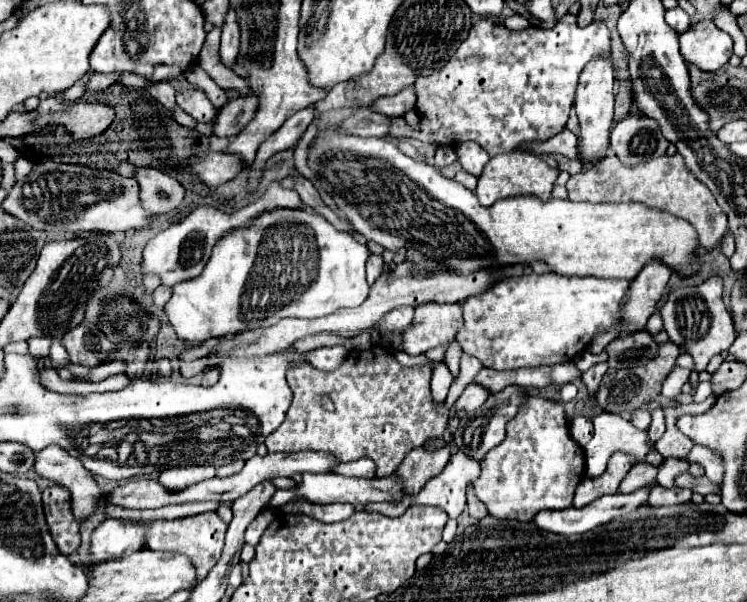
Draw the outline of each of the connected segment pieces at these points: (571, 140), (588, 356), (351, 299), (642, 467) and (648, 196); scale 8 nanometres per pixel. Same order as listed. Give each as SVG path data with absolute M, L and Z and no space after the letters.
M568 129L542 143L522 143L518 151L528 151L532 155L564 155L568 159L582 161L582 157L578 157L578 137Z
M586 351L586 353L582 353L582 355L576 359L576 365L578 365L578 369L580 369L580 371L588 371L590 367L598 365L600 361L607 361L607 354L605 351L598 353L598 355L594 355L594 353Z
M276 209L276 211L266 211L258 217L252 219L252 227L242 227L232 231L230 235L226 235L224 239L220 239L212 251L210 261L206 263L204 271L200 273L200 277L194 277L190 281L182 281L178 285L174 285L174 295L170 297L170 301L166 303L166 315L176 331L176 335L182 341L188 343L204 343L212 337L224 337L224 335L234 335L234 333L242 333L248 329L260 329L260 327L270 327L274 323L278 323L284 317L300 317L300 319L316 319L316 317L324 317L330 315L342 307L358 307L362 305L362 301L368 297L368 283L366 283L366 273L364 273L364 265L370 257L370 251L366 249L366 245L358 243L352 235L338 231L334 225L330 225L322 215L316 213L308 213L308 211L296 211L296 209Z
M636 463L628 471L628 475L622 479L618 491L620 493L630 493L632 489L642 489L642 485L654 483L656 481L656 475L658 475L658 467L652 467L648 463Z
M608 151L606 157L598 161L598 165L592 165L586 171L572 175L570 181L566 183L566 189L570 201L586 201L586 203L640 201L648 207L682 217L688 223L692 223L694 229L698 231L698 245L702 253L712 251L720 243L722 235L728 231L726 213L718 207L710 189L704 183L700 183L692 173L688 173L680 153L676 153L674 157L662 155L646 161L646 165L628 167L622 165L622 161L618 161L618 157L614 157L614 153Z

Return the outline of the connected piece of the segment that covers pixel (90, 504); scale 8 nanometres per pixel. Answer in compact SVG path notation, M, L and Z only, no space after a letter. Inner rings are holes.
M50 445L48 449L36 453L34 469L40 477L66 487L72 493L72 511L76 521L84 521L96 511L104 495L100 485L82 467L82 463L68 455L62 447Z

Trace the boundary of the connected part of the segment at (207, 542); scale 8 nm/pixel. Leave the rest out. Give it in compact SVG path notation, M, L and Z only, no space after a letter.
M202 513L186 519L174 519L174 521L152 521L150 529L146 533L144 547L154 551L176 551L184 553L194 561L194 567L198 569L198 583L206 579L206 573L216 565L218 557L224 549L224 537L226 537L226 523L214 513Z

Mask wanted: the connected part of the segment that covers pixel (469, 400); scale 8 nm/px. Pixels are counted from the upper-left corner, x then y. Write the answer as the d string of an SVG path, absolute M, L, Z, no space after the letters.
M470 383L464 389L462 397L456 401L456 409L464 409L466 413L472 413L488 399L488 395L490 395L488 389L482 389L478 383Z

